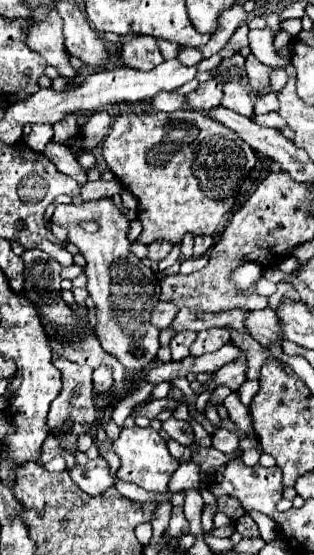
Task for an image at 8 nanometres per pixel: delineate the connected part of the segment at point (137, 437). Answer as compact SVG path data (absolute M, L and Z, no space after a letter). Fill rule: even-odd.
M153 427L123 429L119 439L113 441L113 449L115 449L117 457L121 459L121 467L117 471L117 477L121 481L135 483L145 491L155 491L155 493L167 491L167 483L169 483L173 471L179 467L179 461L169 453L163 437Z

